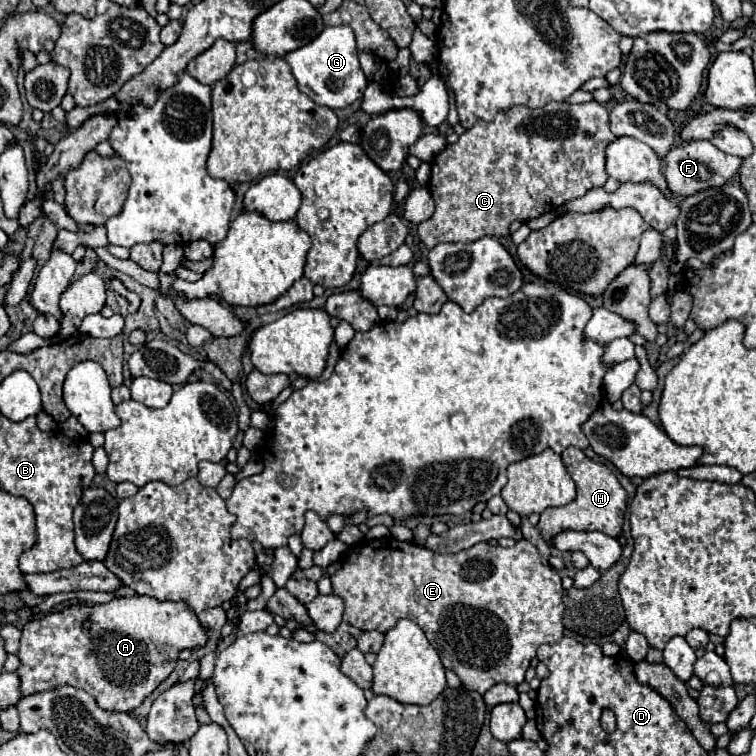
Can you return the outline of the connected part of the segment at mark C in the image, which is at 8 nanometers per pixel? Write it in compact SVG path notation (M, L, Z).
M596 100L586 104L550 102L542 108L510 108L498 112L494 122L478 120L468 128L454 144L448 144L432 160L430 194L436 200L436 210L432 218L420 222L418 236L426 248L434 248L440 242L474 242L482 236L508 236L508 226L514 220L538 218L546 208L560 208L564 202L584 196L588 190L604 186L604 148L616 136L610 132L608 108Z

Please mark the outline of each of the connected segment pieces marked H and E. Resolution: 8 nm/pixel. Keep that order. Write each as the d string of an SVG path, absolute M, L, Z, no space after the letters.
M566 448L562 452L562 462L566 466L566 470L570 472L572 480L576 482L576 498L560 508L546 508L540 514L540 522L536 524L538 532L542 534L542 538L552 546L554 536L564 532L564 530L600 530L612 538L616 538L622 532L622 522L624 522L624 512L626 512L626 502L628 502L628 494L626 490L620 486L618 478L614 476L614 472L600 464L594 462L590 458L584 456L584 452L580 448Z
M392 536L366 540L348 552L344 566L332 576L332 588L346 604L344 620L360 630L388 632L402 618L416 622L430 644L434 646L436 642L442 664L448 668L448 654L452 654L450 668L458 674L462 686L480 694L496 682L510 686L524 682L524 672L536 656L538 646L556 644L564 636L564 588L560 576L542 564L536 546L524 538L512 548L482 542L456 554L436 554L426 546L398 542Z

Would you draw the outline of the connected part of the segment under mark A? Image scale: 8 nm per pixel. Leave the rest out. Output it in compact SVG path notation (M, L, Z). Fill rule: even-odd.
M136 594L124 598L116 596L106 604L74 604L24 624L18 650L22 664L16 670L20 678L20 694L28 696L68 684L86 690L104 710L132 712L154 692L154 688L164 678L170 676L180 650L198 648L206 644L206 640L206 630L200 626L196 614L182 602L158 602L150 596ZM84 622L90 622L88 630L84 630Z

